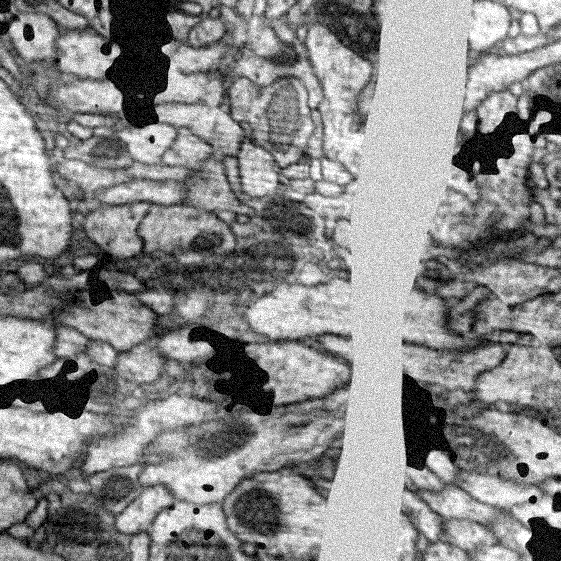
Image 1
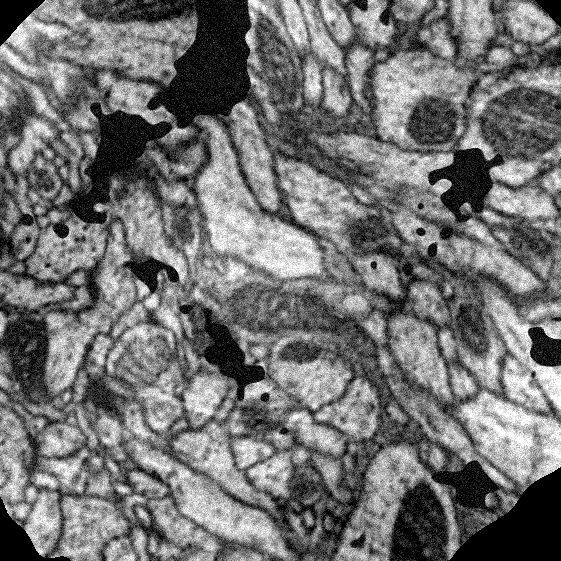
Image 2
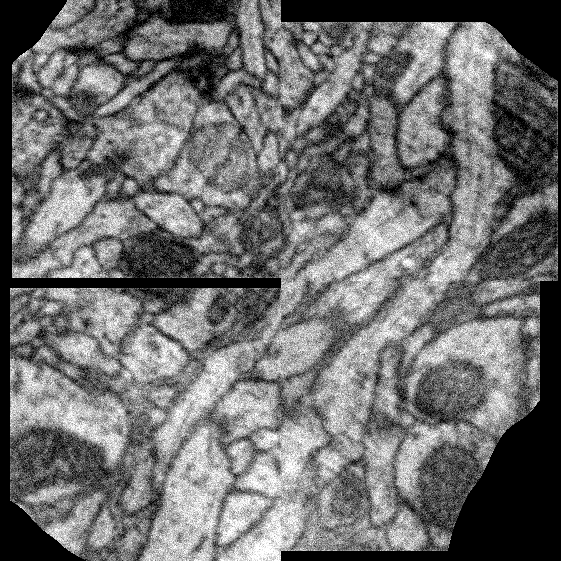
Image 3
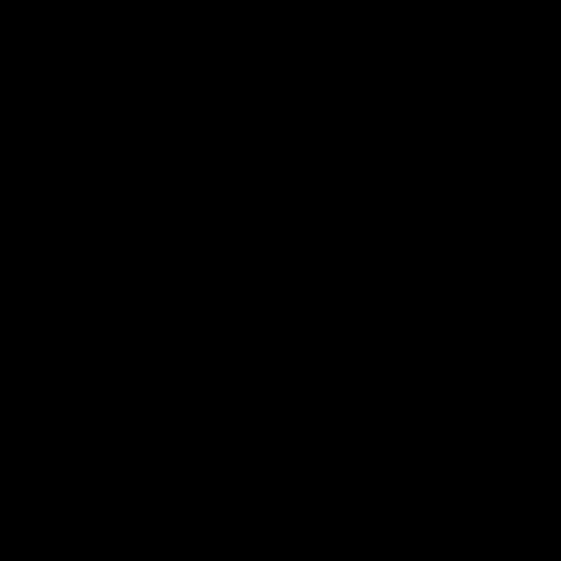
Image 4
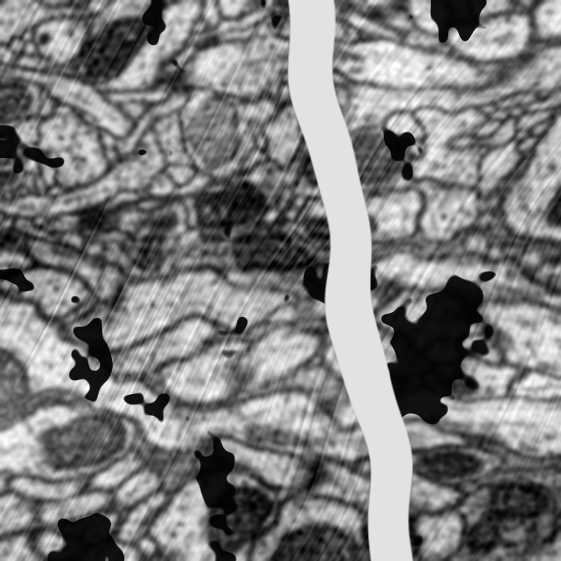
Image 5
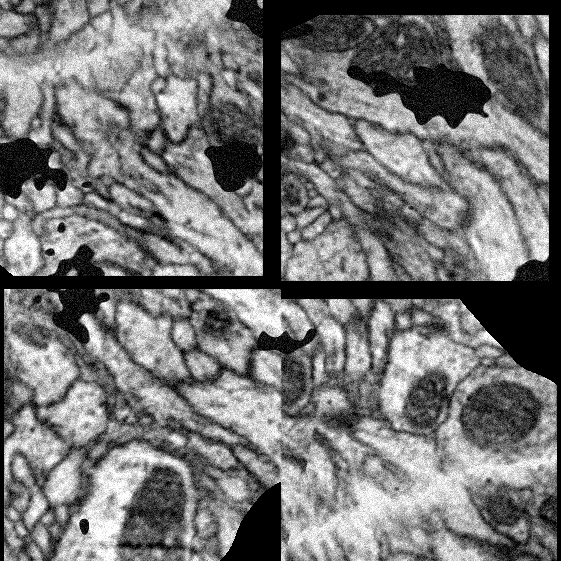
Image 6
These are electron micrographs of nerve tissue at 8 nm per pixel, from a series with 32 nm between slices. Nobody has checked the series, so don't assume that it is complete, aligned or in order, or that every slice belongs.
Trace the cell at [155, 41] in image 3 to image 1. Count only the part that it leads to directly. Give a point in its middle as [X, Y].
[347, 138]

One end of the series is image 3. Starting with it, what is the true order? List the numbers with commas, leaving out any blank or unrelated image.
3, 5, 6, 2, 1

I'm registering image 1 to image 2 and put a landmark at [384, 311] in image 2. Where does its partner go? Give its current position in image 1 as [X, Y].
[168, 321]

